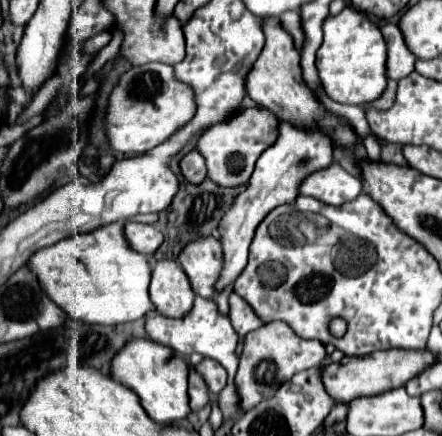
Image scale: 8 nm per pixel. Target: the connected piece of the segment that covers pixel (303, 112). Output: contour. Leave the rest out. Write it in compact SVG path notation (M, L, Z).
M266 17L262 23L264 35L266 35L266 45L260 53L260 57L254 61L254 65L248 71L246 77L246 93L248 97L258 103L260 107L268 107L272 113L276 113L278 119L288 119L292 123L298 123L302 127L312 127L320 123L320 129L324 133L330 133L332 141L342 143L344 147L352 147L356 141L356 135L352 127L338 119L336 115L328 113L316 97L310 93L310 89L302 81L302 71L300 71L300 53L294 47L292 35L282 27L282 23L276 17Z

